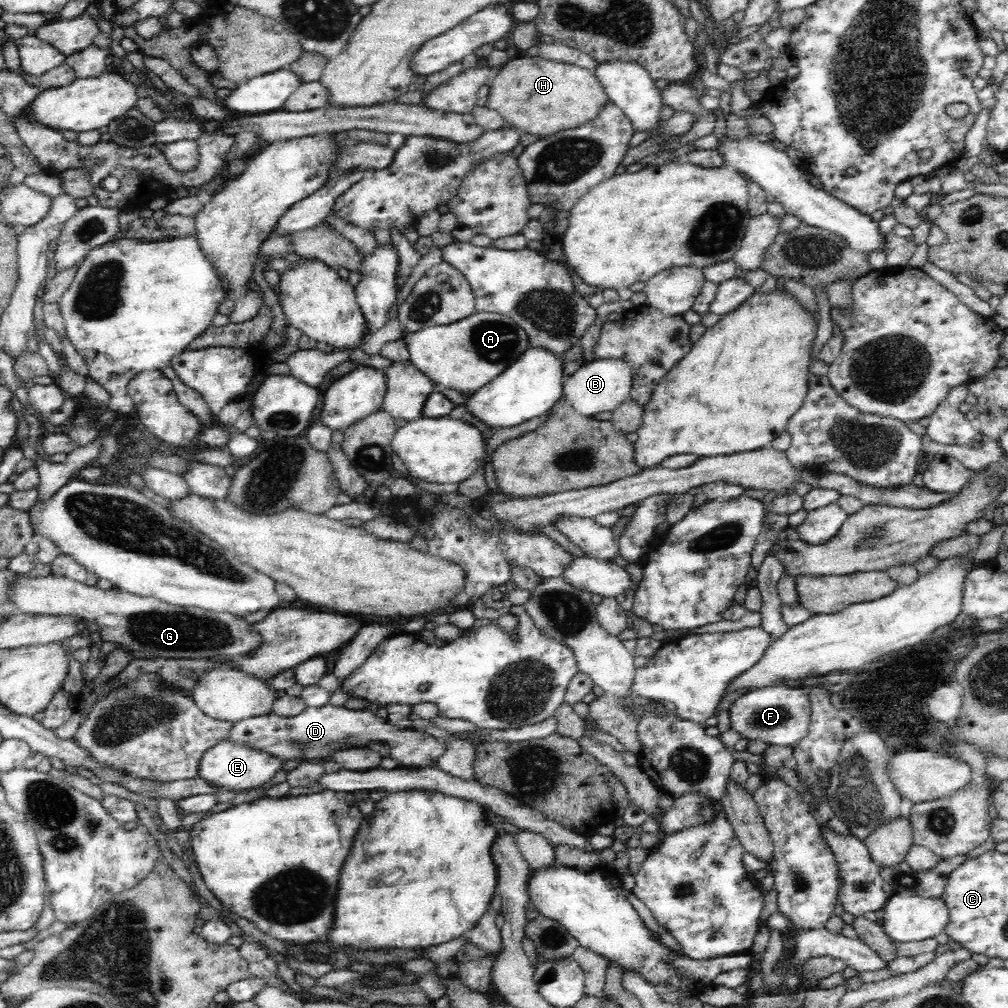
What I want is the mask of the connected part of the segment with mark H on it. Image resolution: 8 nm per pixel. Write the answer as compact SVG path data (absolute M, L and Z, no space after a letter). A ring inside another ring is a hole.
M524 54L522 58L510 60L494 78L490 84L490 94L486 108L496 110L504 116L503 128L518 129L522 133L537 134L538 136L550 136L552 133L560 132L564 129L577 128L587 124L596 118L597 114L610 103L603 85L593 75L593 72L574 66L574 64L564 64L544 60Z

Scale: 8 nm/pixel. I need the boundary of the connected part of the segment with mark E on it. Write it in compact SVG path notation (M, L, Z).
M224 739L203 754L199 762L198 776L224 792L260 791L264 790L260 789L264 784L268 784L278 774L282 763L282 759L270 751L248 745L244 741Z

